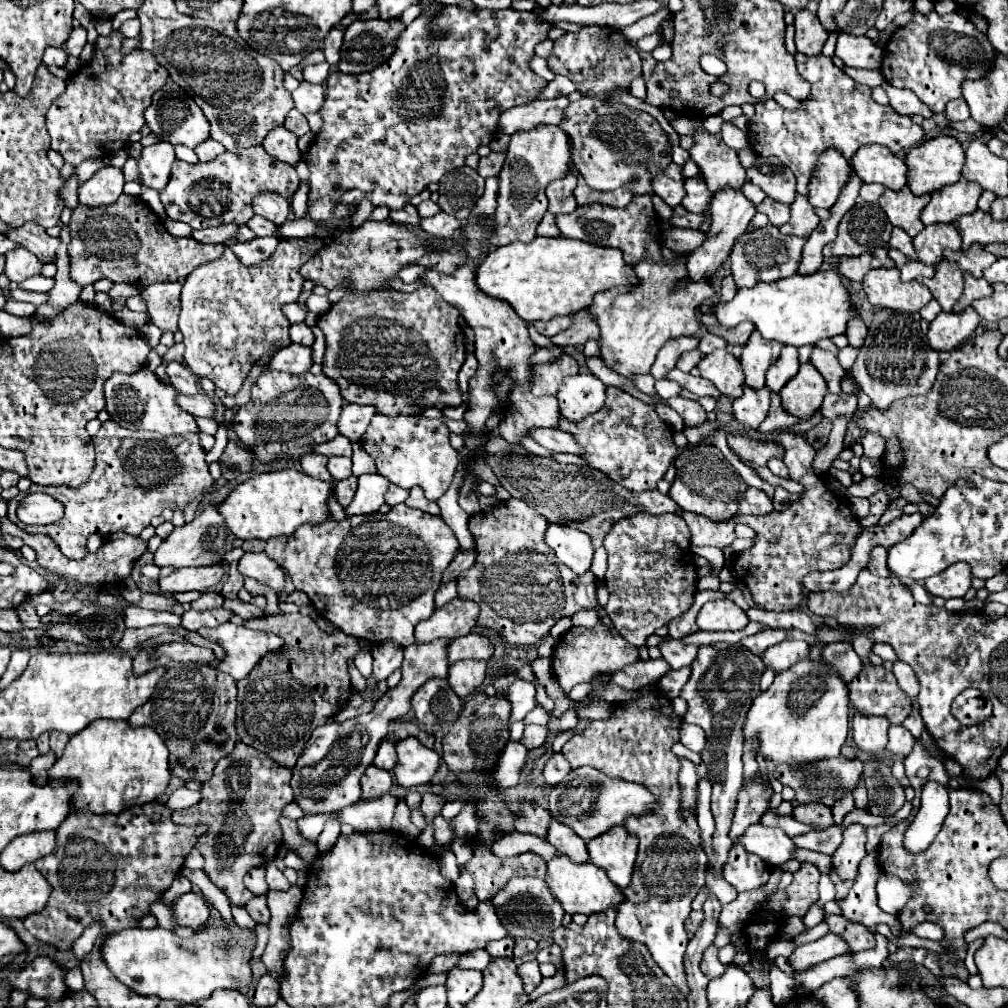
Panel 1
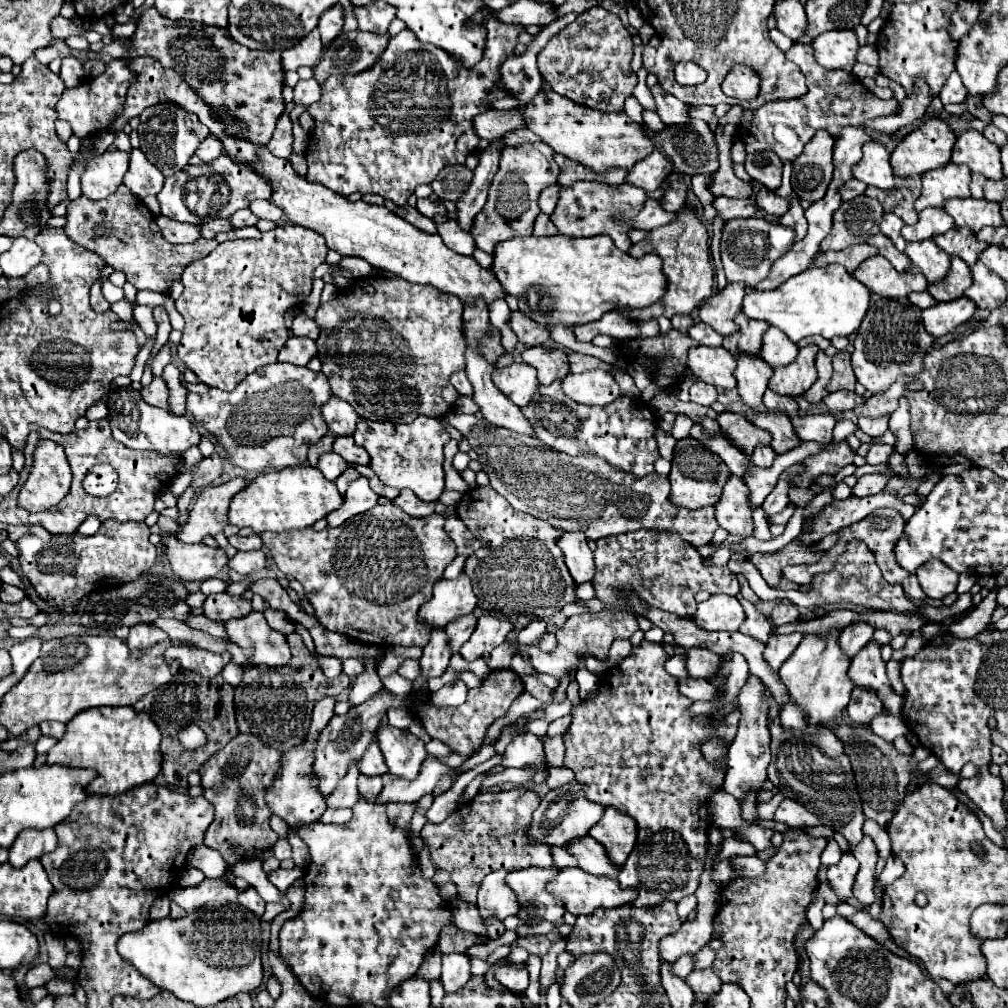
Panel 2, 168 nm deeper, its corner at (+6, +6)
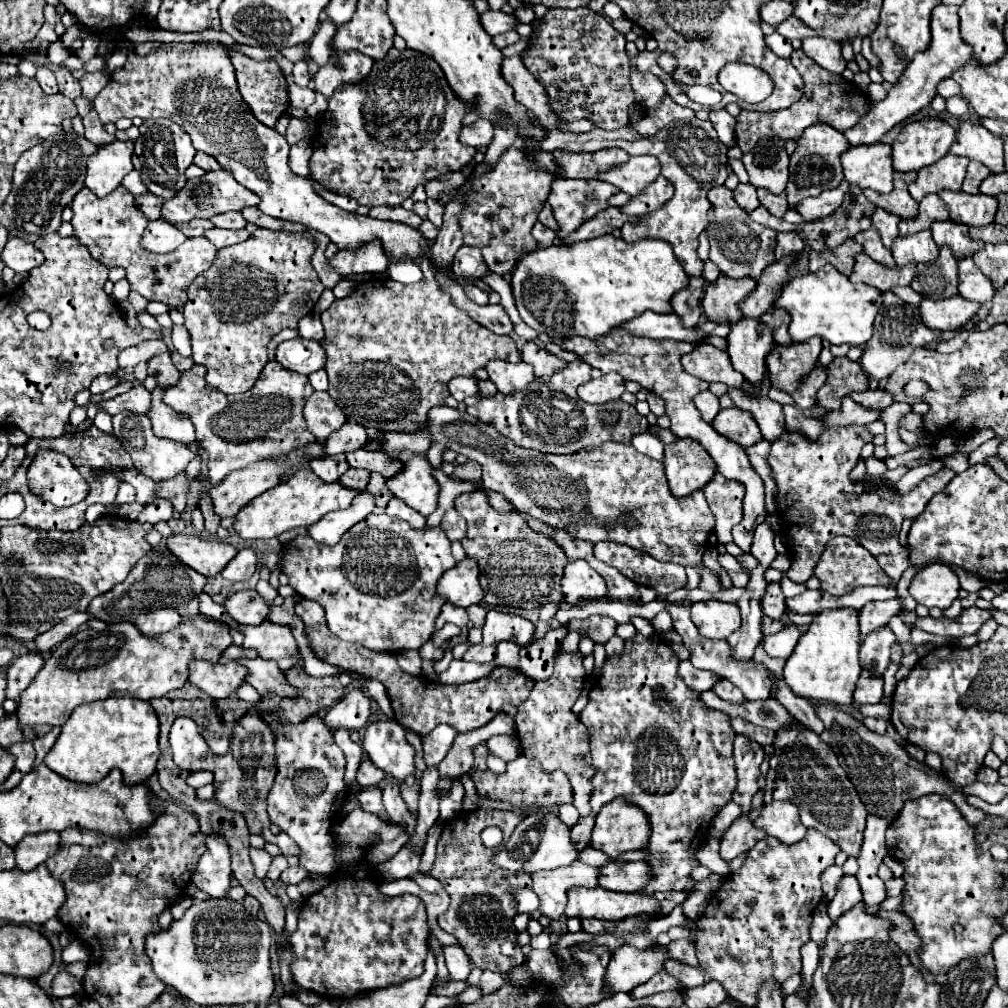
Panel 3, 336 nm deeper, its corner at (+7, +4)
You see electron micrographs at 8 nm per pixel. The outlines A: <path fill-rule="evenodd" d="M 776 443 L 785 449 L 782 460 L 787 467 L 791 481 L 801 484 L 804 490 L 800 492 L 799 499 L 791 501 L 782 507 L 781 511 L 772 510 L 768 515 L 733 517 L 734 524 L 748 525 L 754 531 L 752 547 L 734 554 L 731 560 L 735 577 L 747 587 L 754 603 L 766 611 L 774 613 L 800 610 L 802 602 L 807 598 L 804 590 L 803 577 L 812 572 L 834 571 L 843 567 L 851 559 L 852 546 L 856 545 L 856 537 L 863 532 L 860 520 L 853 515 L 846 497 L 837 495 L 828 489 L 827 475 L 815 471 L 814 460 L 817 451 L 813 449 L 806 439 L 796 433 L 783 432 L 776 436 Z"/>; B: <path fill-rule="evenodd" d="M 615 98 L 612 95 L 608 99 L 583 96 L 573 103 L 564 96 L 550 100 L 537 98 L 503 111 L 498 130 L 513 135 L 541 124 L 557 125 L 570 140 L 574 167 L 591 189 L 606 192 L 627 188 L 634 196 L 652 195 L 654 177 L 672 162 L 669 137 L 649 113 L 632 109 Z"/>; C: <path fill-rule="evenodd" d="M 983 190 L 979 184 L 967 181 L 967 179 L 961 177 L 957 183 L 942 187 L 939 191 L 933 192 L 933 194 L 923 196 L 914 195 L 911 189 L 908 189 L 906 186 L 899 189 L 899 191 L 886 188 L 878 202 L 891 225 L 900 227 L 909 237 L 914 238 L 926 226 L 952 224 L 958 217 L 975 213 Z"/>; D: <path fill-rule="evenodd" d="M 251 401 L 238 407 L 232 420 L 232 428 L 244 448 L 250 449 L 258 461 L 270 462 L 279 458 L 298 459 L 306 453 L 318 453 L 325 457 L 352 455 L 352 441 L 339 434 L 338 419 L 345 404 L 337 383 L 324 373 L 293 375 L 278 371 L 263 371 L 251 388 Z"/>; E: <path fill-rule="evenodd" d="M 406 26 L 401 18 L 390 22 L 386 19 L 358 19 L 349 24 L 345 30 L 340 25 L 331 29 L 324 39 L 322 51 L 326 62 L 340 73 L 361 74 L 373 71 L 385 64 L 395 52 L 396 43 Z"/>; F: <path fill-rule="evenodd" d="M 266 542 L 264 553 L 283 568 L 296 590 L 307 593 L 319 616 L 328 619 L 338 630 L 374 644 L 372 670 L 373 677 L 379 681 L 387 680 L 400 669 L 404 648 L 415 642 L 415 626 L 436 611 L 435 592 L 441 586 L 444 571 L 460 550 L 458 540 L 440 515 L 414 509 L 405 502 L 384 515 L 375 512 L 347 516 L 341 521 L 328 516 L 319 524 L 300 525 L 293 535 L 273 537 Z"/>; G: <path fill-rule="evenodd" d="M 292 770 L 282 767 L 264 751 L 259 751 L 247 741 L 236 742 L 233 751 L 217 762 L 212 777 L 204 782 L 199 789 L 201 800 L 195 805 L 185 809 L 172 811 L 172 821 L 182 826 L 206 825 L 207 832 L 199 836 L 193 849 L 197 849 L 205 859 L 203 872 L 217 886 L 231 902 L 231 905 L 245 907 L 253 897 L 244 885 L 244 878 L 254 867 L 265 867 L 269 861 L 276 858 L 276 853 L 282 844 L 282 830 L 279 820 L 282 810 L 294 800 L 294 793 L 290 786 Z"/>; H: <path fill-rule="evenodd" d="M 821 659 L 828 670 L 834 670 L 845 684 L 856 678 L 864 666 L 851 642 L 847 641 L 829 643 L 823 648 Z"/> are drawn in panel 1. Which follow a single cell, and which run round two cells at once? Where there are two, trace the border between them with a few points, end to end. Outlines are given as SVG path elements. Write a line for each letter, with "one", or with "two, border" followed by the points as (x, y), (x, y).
A: one
B: two, border (571, 103), (563, 110), (563, 118), (558, 123), (558, 126)
C: two, border (930, 194), (928, 203), (919, 213), (920, 221), (925, 226)
D: two, border (338, 434), (329, 440), (317, 443), (311, 449), (312, 451)
E: two, border (344, 30), (339, 60), (335, 68)
F: two, border (374, 644), (392, 640), (404, 647)
G: one
H: one

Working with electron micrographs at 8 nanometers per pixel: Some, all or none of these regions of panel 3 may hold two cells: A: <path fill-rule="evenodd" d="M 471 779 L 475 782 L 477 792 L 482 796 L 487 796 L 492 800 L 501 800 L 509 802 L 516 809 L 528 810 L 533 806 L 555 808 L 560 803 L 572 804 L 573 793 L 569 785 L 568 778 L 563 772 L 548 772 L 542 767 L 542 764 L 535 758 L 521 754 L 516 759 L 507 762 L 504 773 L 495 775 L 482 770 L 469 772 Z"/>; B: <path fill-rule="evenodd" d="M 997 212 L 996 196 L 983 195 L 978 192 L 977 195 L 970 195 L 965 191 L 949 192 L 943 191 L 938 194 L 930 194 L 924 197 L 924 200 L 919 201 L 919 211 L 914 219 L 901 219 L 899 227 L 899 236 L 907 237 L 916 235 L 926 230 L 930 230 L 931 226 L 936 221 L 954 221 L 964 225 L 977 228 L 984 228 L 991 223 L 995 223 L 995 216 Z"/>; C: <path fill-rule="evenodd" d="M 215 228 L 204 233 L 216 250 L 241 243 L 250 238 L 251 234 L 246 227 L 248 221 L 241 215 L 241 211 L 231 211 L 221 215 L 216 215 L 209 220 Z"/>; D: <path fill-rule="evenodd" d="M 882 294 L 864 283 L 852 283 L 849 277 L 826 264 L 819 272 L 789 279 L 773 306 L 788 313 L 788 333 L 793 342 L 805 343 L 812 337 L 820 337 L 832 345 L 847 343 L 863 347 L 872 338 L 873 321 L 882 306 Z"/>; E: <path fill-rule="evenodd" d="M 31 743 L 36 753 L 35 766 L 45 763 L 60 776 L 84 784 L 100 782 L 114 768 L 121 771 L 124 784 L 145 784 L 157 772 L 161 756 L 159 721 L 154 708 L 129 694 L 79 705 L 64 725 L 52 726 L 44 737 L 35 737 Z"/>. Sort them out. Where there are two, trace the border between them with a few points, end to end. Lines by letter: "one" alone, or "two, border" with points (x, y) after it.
A: one
B: two, border (938, 194), (937, 196), (947, 208), (950, 219)
C: two, border (215, 227), (230, 228), (244, 229)
D: one
E: two, border (61, 727), (55, 741), (43, 757), (43, 762)

